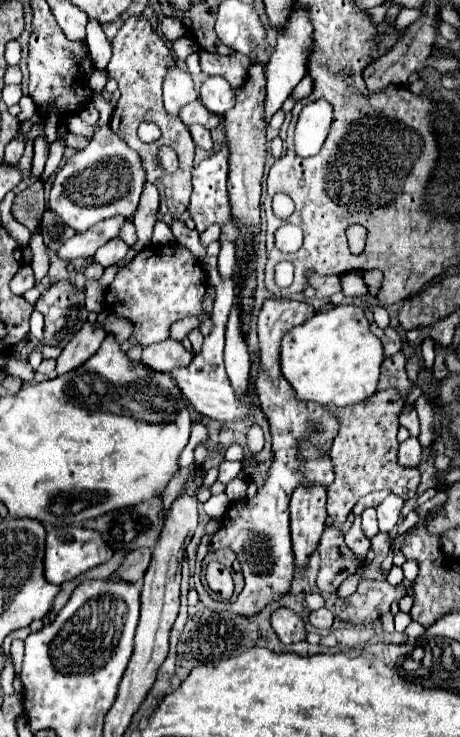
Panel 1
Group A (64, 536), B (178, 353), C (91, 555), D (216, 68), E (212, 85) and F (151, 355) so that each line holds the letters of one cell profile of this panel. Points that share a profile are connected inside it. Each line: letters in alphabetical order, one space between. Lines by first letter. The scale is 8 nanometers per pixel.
A C
B F
D
E

